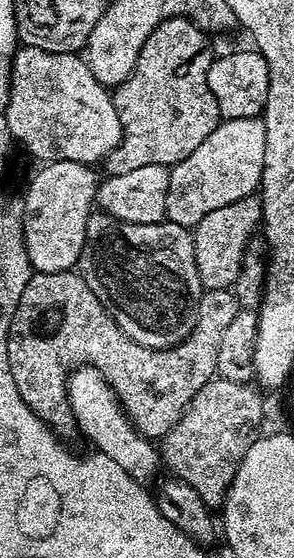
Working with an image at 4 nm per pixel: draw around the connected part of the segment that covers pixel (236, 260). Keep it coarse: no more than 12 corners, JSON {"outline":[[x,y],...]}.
{"outline":[[252,194],[193,228],[205,290],[233,288],[261,222]]}

